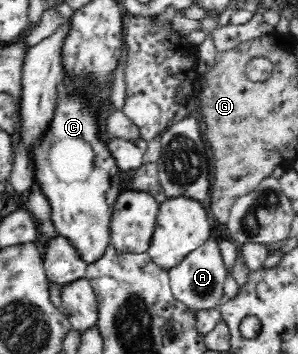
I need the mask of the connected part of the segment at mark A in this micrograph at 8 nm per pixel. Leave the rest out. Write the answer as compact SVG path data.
M209 236L202 246L196 247L176 266L169 268L169 282L176 299L192 307L194 312L203 308L210 308L220 304L224 282L226 282L226 261L224 260L218 240Z

